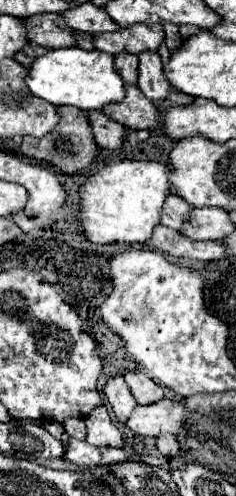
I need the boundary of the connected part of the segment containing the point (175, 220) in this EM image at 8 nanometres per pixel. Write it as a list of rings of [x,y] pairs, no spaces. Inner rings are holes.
[[[170,193],[164,201],[164,207],[162,207],[162,213],[160,213],[160,223],[170,227],[170,229],[180,231],[180,227],[184,223],[184,215],[188,215],[190,209],[192,207],[188,207],[188,203],[184,203],[184,199]]]

